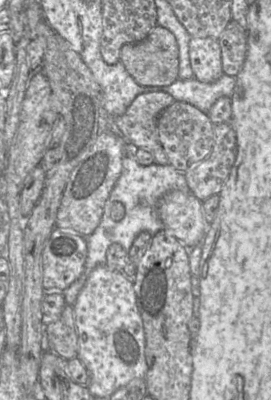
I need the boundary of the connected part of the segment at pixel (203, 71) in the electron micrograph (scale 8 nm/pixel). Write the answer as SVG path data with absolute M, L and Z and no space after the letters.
M191 37L189 58L193 78L202 83L213 83L224 74L221 49L216 39Z

